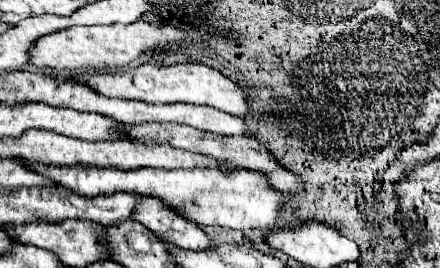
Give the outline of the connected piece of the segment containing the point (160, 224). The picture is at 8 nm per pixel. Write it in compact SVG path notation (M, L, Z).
M146 197L136 203L132 209L132 219L142 223L164 243L172 243L180 249L198 251L212 245L202 229L198 229L192 221L182 219L178 213L172 213L164 203L158 203L158 199Z

